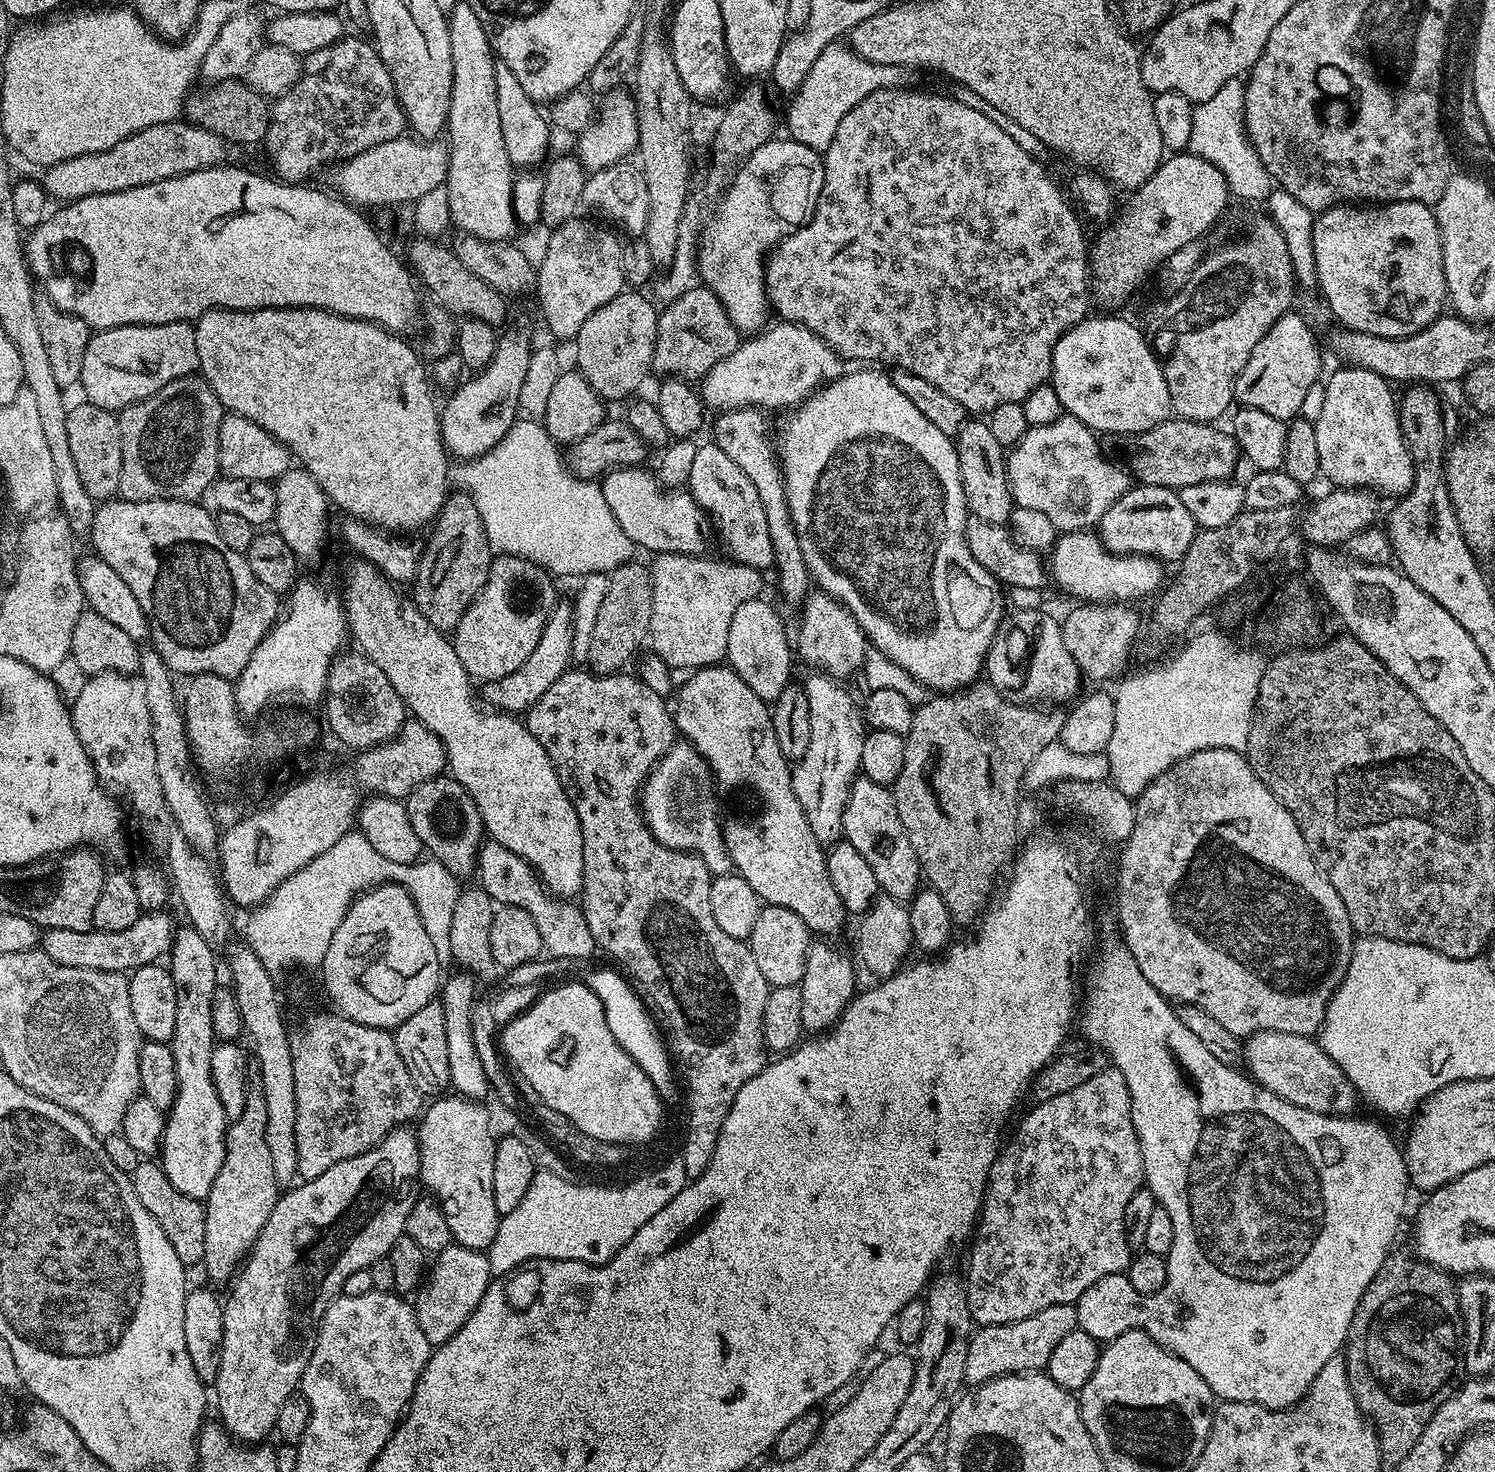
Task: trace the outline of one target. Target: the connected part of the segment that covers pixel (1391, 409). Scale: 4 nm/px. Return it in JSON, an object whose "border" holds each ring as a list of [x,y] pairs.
{"border":[[[1340,366],[1340,369],[1329,380],[1326,380],[1324,384],[1326,403],[1322,405],[1322,414],[1318,414],[1318,418],[1314,423],[1316,425],[1316,433],[1318,434],[1318,462],[1320,463],[1320,471],[1323,479],[1326,478],[1332,483],[1329,485],[1335,486],[1336,488],[1362,488],[1371,490],[1376,494],[1385,492],[1386,495],[1392,496],[1391,498],[1399,498],[1412,489],[1412,483],[1416,481],[1416,466],[1409,446],[1404,440],[1404,435],[1400,429],[1400,410],[1397,397],[1395,395],[1392,397],[1392,388],[1393,385],[1389,381],[1383,380],[1378,374],[1374,374],[1365,368],[1354,368],[1351,366]]]}

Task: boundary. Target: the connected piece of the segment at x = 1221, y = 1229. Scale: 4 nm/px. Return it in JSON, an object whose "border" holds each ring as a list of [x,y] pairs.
{"border":[[[1123,939],[1102,941],[1100,953],[1094,956],[1091,957],[1092,965],[1088,968],[1088,985],[1085,988],[1083,985],[1082,988],[1082,1015],[1078,1020],[1078,1032],[1080,1028],[1081,1034],[1088,1039],[1085,1041],[1102,1049],[1107,1054],[1111,1067],[1126,1078],[1132,1099],[1134,1130],[1138,1134],[1142,1150],[1144,1184],[1156,1196],[1157,1205],[1164,1208],[1166,1214],[1170,1214],[1170,1222],[1174,1222],[1174,1246],[1170,1246],[1166,1257],[1166,1286],[1154,1294],[1138,1294],[1138,1290],[1130,1286],[1128,1277],[1124,1274],[1098,1278],[1090,1290],[1076,1299],[1079,1331],[1090,1334],[1098,1342],[1107,1342],[1126,1334],[1132,1328],[1141,1328],[1150,1334],[1150,1338],[1154,1338],[1154,1342],[1178,1358],[1190,1362],[1190,1366],[1194,1366],[1194,1370],[1206,1378],[1206,1386],[1210,1386],[1213,1397],[1221,1401],[1263,1404],[1265,1408],[1277,1410],[1299,1405],[1314,1378],[1318,1378],[1322,1366],[1326,1366],[1330,1358],[1341,1355],[1348,1339],[1354,1310],[1358,1310],[1362,1294],[1371,1286],[1374,1274],[1378,1274],[1382,1262],[1393,1251],[1392,1243],[1396,1240],[1400,1215],[1404,1212],[1404,1199],[1410,1193],[1408,1167],[1404,1164],[1404,1154],[1398,1147],[1398,1140],[1378,1121],[1363,1120],[1360,1114],[1331,1116],[1294,1106],[1278,1098],[1278,1094],[1270,1094],[1270,1090],[1249,1078],[1239,1067],[1231,1068],[1218,1062],[1218,1058],[1214,1058],[1214,1054],[1210,1054],[1210,1050],[1202,1046],[1201,1040],[1182,1023],[1179,1011],[1162,993],[1154,990],[1150,982],[1146,982],[1146,977],[1138,968],[1138,962],[1134,962],[1134,954],[1130,954]]]}

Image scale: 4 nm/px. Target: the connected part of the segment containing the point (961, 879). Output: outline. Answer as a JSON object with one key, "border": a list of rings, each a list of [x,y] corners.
{"border":[[[987,682],[970,684],[967,688],[961,688],[955,692],[929,695],[924,703],[915,709],[914,722],[910,722],[910,730],[907,736],[904,737],[906,762],[902,762],[902,774],[898,774],[896,783],[891,785],[892,797],[898,806],[898,818],[902,818],[902,826],[910,838],[910,846],[914,846],[914,854],[920,863],[923,879],[935,892],[942,894],[942,898],[946,902],[946,910],[950,910],[952,919],[957,925],[968,923],[971,925],[973,922],[979,921],[997,891],[998,883],[996,884],[996,879],[999,878],[1000,871],[1007,864],[1009,867],[1013,863],[1018,852],[1016,839],[1022,836],[1018,822],[1018,808],[1021,798],[1023,772],[1030,766],[1040,750],[1045,749],[1050,743],[1059,741],[1065,715],[1065,709],[1060,706],[1033,706],[1031,704],[1010,702],[997,688],[993,688]]]}

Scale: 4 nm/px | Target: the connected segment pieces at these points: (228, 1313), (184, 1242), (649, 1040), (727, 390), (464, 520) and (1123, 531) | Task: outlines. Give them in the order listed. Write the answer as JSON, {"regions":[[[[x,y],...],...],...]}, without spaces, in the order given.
{"regions":[[[[401,1126],[395,1128],[385,1140],[378,1146],[374,1146],[366,1154],[358,1154],[349,1160],[338,1162],[338,1166],[330,1166],[326,1174],[318,1174],[318,1178],[305,1180],[289,1187],[287,1191],[277,1200],[266,1226],[260,1231],[260,1237],[256,1240],[255,1246],[246,1257],[246,1263],[239,1269],[234,1283],[231,1285],[232,1293],[229,1294],[228,1300],[223,1301],[224,1305],[224,1333],[222,1334],[222,1358],[220,1359],[220,1369],[216,1375],[214,1391],[216,1391],[216,1400],[214,1396],[214,1408],[220,1411],[218,1416],[219,1423],[224,1425],[231,1436],[237,1440],[251,1444],[253,1446],[261,1443],[264,1436],[269,1431],[275,1429],[276,1419],[282,1410],[282,1406],[288,1401],[289,1396],[293,1395],[300,1387],[300,1379],[304,1377],[306,1366],[310,1362],[310,1354],[314,1354],[316,1345],[316,1329],[320,1323],[324,1312],[330,1307],[332,1301],[341,1295],[344,1290],[346,1278],[354,1274],[354,1270],[363,1268],[371,1269],[374,1262],[385,1259],[391,1252],[394,1242],[404,1235],[406,1218],[410,1210],[416,1204],[418,1199],[418,1181],[420,1178],[420,1141],[415,1131],[411,1132],[411,1127]]],[[[152,1158],[141,1159],[138,1170],[130,1174],[134,1194],[138,1194],[138,1202],[150,1210],[154,1222],[162,1226],[162,1234],[166,1234],[170,1246],[174,1246],[174,1254],[185,1266],[203,1265],[206,1254],[206,1210],[204,1204],[194,1198],[186,1198],[186,1194],[181,1194],[174,1190],[170,1178],[166,1178],[163,1163]]],[[[619,971],[616,972],[592,972],[586,977],[586,983],[602,1002],[606,1014],[606,1026],[610,1026],[610,1034],[614,1034],[622,1050],[626,1050],[626,1054],[630,1054],[630,1058],[638,1062],[638,1066],[646,1074],[646,1078],[650,1078],[650,1082],[661,1097],[665,1101],[672,1100],[676,1096],[676,1084],[672,1081],[672,1064],[668,1061],[664,1040],[660,1037],[651,1014],[648,1013],[649,1005],[647,1003],[644,1005],[636,997],[637,989]]],[[[774,324],[745,339],[736,347],[734,354],[718,362],[718,366],[704,376],[702,399],[709,409],[728,412],[732,408],[759,406],[764,410],[786,410],[803,404],[825,382],[845,375],[845,361],[822,338],[800,324]]],[[[449,491],[444,499],[442,510],[431,525],[428,545],[423,545],[416,561],[416,579],[410,584],[410,599],[422,618],[445,634],[451,633],[462,622],[466,610],[484,588],[494,559],[494,549],[486,538],[478,506],[474,506],[467,491],[459,491]]],[[[1140,482],[1140,485],[1129,487],[1126,494],[1122,494],[1122,498],[1118,498],[1118,502],[1114,502],[1114,506],[1110,506],[1110,510],[1106,510],[1106,514],[1102,514],[1100,523],[1098,525],[1098,535],[1101,540],[1108,548],[1109,552],[1116,553],[1117,556],[1152,556],[1156,560],[1161,562],[1178,562],[1186,554],[1186,550],[1190,550],[1190,542],[1194,542],[1194,538],[1197,534],[1197,526],[1194,522],[1194,518],[1190,518],[1190,513],[1187,512],[1186,506],[1182,506],[1182,498],[1180,497],[1179,491],[1163,488],[1162,486],[1150,486],[1147,482]]]]}

